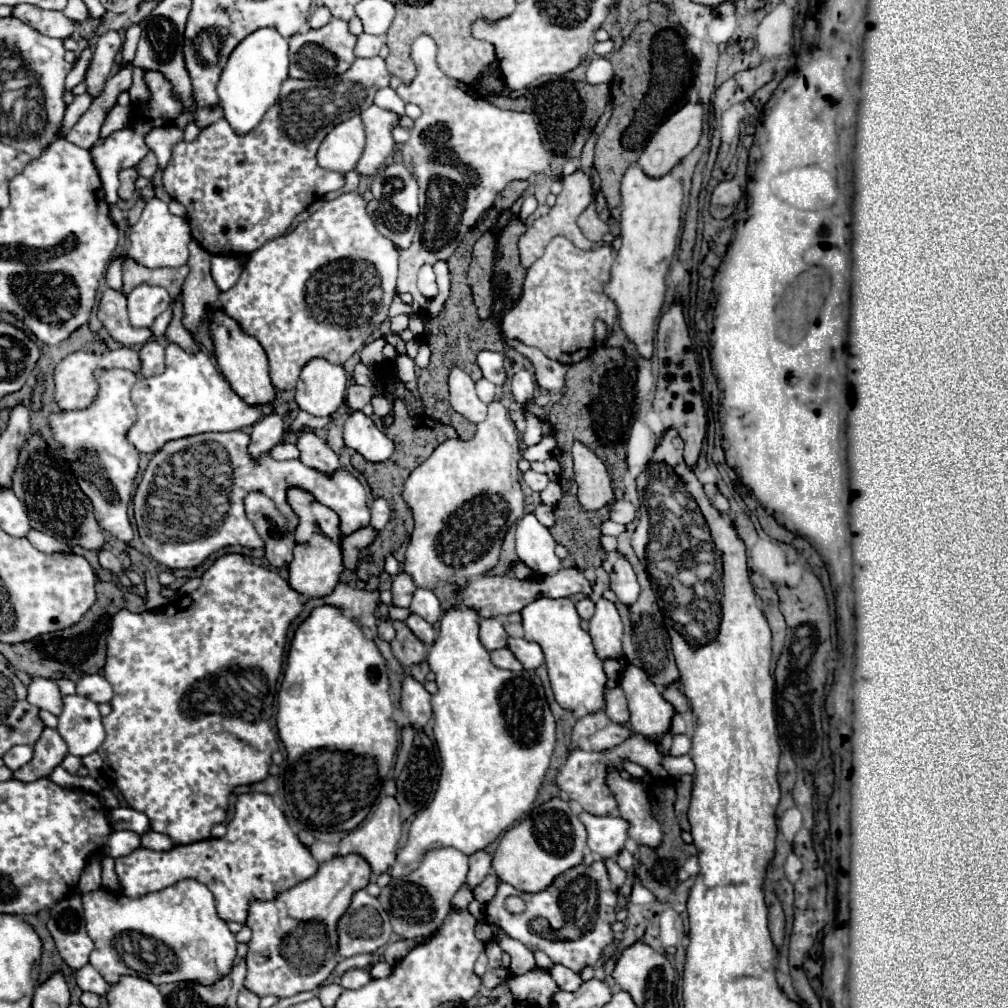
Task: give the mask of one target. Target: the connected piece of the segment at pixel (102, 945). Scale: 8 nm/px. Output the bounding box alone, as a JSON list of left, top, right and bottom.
[82,880,236,986]

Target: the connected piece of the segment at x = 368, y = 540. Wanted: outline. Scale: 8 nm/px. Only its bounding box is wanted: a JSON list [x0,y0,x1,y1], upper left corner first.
[342,526,376,572]

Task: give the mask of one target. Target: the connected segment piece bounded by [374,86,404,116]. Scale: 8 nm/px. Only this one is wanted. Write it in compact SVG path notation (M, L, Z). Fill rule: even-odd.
M390 86L378 90L374 102L376 102L380 108L398 112L400 116L404 114L404 100L400 100L400 96L398 96Z

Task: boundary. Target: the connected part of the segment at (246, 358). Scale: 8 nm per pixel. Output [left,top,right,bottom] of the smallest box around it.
[212,310,276,406]

